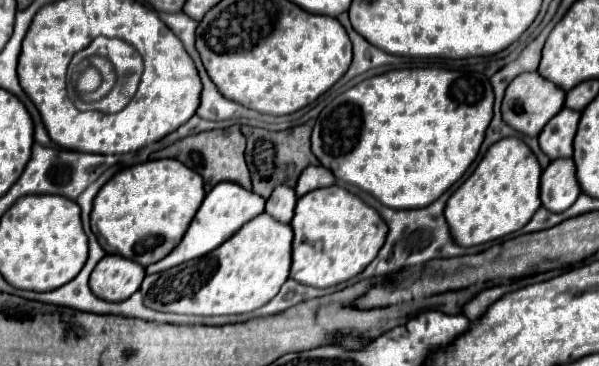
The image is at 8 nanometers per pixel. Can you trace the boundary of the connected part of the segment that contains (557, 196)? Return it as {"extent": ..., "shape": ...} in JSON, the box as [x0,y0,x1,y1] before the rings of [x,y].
{"extent":[540,157,582,213],"shape":[[[572,157],[554,159],[544,169],[540,183],[540,199],[548,211],[560,213],[568,209],[578,199],[580,191],[582,189],[576,177],[576,165]]]}

